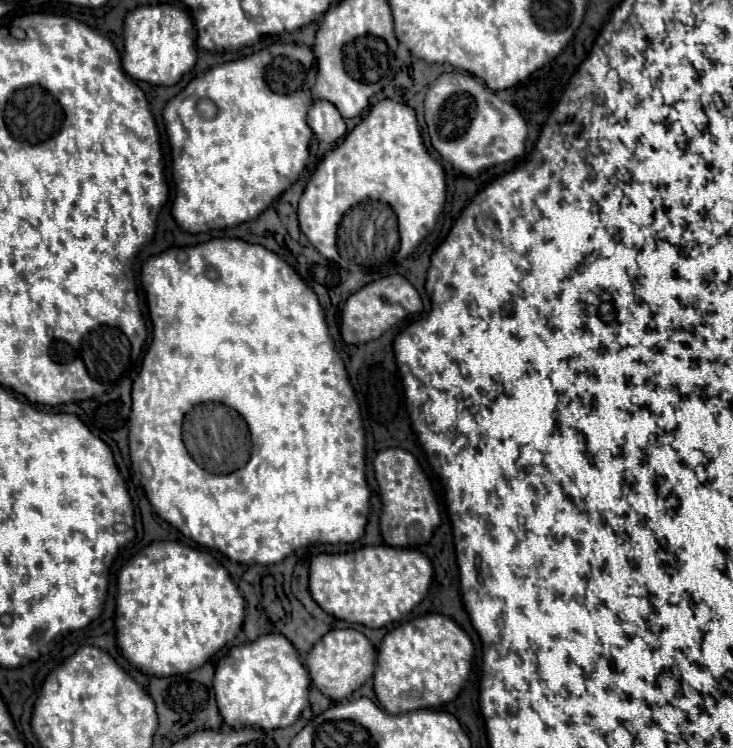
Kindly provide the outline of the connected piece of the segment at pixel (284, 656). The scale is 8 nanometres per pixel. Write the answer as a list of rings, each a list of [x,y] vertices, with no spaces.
[[[280,635],[258,637],[246,645],[234,647],[216,667],[214,693],[224,723],[232,729],[260,727],[264,731],[282,729],[300,717],[308,707],[310,677],[294,645]]]

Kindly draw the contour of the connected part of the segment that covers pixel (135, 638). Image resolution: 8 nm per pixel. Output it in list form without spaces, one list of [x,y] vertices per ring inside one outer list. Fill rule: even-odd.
[[[154,541],[142,549],[118,575],[116,643],[122,655],[142,673],[174,677],[200,669],[216,651],[232,641],[244,623],[244,599],[228,571],[204,549],[178,541]]]

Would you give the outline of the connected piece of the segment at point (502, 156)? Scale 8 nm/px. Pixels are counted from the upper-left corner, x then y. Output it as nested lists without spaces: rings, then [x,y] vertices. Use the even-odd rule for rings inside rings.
[[[442,73],[424,99],[426,125],[432,147],[460,173],[472,175],[512,161],[524,153],[526,121],[511,103],[498,99],[478,77]]]

